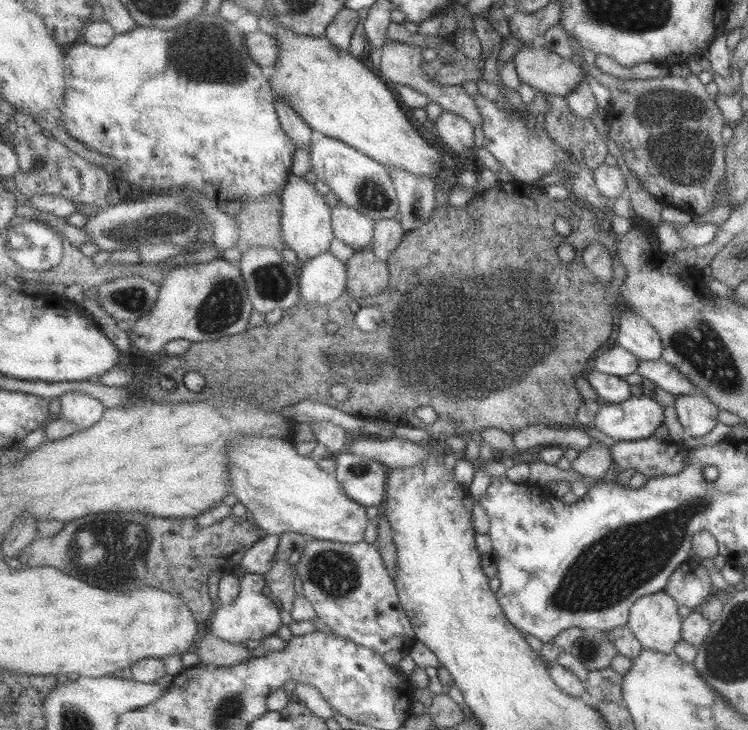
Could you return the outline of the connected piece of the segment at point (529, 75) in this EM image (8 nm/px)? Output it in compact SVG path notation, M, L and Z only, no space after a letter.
M540 42L519 48L511 61L520 82L545 94L563 97L584 79L577 63L559 57Z

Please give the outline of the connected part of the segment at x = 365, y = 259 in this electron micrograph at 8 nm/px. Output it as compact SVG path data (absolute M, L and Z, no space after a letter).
M371 246L355 252L347 267L349 284L346 295L350 295L355 302L382 294L391 284L388 262L381 261Z

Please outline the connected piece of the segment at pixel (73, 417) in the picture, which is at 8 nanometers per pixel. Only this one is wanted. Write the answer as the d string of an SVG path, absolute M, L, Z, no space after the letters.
M83 392L63 393L60 401L60 416L85 430L97 424L108 409L98 398L83 394Z

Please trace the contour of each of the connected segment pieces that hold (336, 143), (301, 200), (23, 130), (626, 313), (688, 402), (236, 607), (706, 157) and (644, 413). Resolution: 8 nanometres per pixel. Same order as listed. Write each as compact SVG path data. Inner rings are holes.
M317 135L310 146L310 170L326 183L343 204L377 220L395 219L400 214L400 200L387 166L346 142Z
M293 173L282 192L282 229L286 247L292 249L299 264L309 263L315 257L330 252L336 240L332 225L333 208L327 204L323 195L315 190L315 186Z
M15 112L15 123L7 140L11 140L10 144L19 155L20 167L14 177L17 189L27 198L52 194L86 206L101 203L101 200L105 202L105 196L111 190L111 178L107 170L101 164L81 158L63 142L53 139L33 116Z
M627 309L619 310L615 342L642 361L656 361L662 351L658 334L641 316Z
M699 393L675 395L672 407L689 436L706 438L709 430L717 424L718 408Z
M245 573L240 577L241 592L239 598L229 605L221 605L216 609L211 619L211 635L221 637L229 642L240 643L243 640L261 640L269 635L275 635L281 622L281 604L271 595L265 596L265 586L268 586L265 574Z
M589 66L589 74L610 92L605 120L609 122L610 134L618 133L618 150L638 184L648 195L652 194L660 205L672 205L689 213L691 217L711 210L716 184L721 183L725 172L724 142L721 139L724 120L712 95L703 88L704 84L691 73L684 77L666 74L662 78L628 80L601 73L597 67Z
M641 395L618 403L600 403L590 425L614 440L639 440L651 437L663 421L664 407Z

